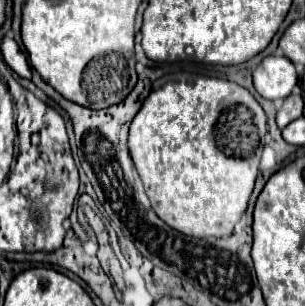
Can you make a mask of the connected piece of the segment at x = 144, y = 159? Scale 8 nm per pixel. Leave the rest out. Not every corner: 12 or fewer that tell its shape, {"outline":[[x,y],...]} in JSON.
{"outline":[[155,80],[127,146],[155,214],[223,238],[265,112],[229,80]]}

